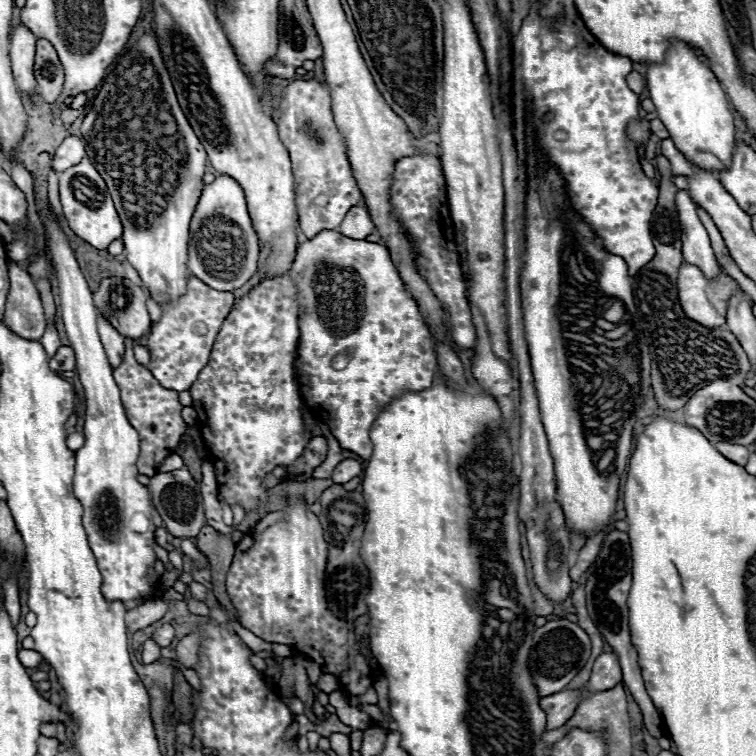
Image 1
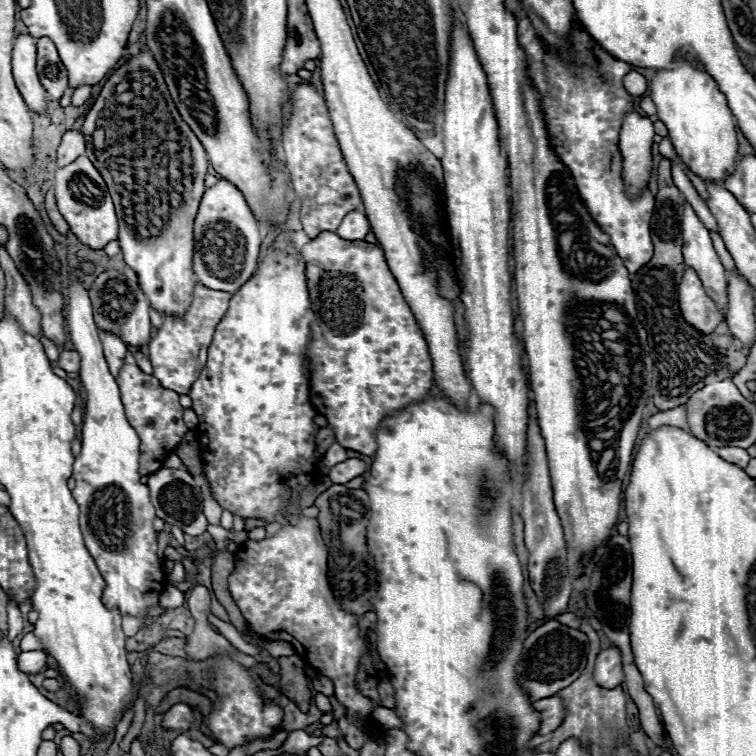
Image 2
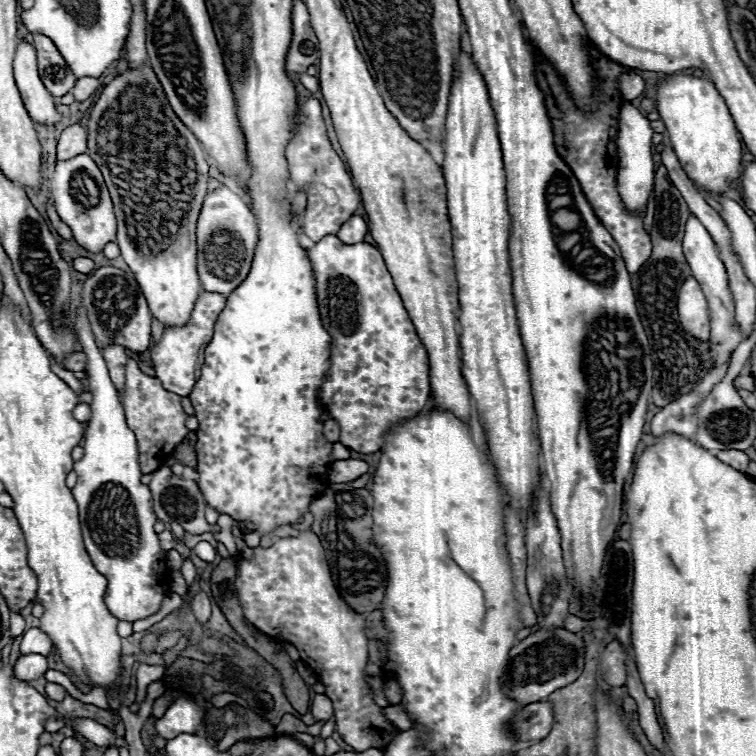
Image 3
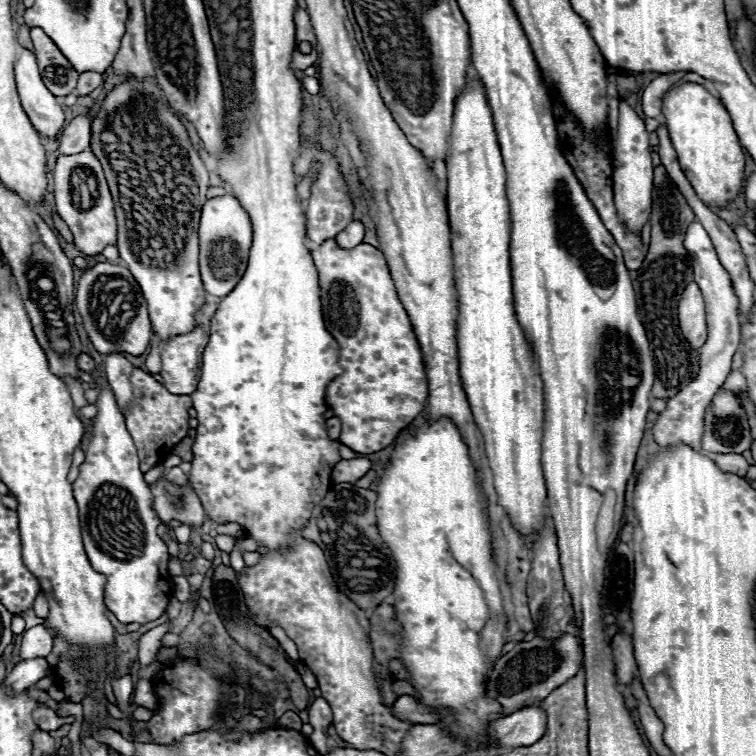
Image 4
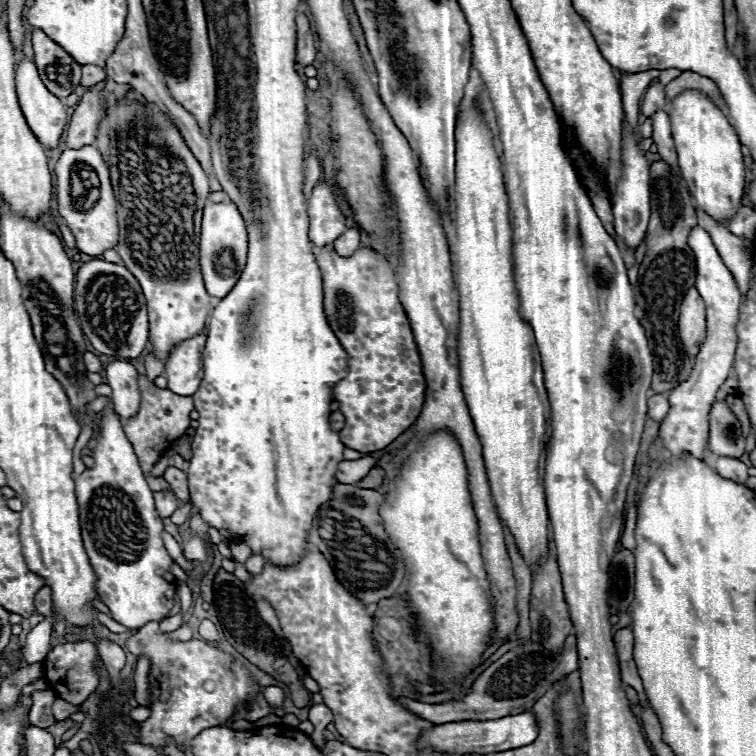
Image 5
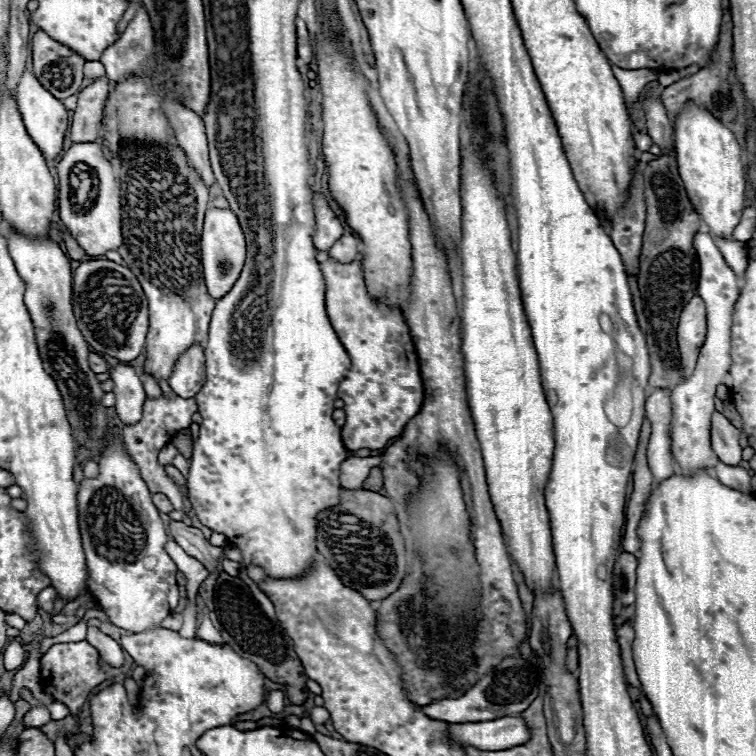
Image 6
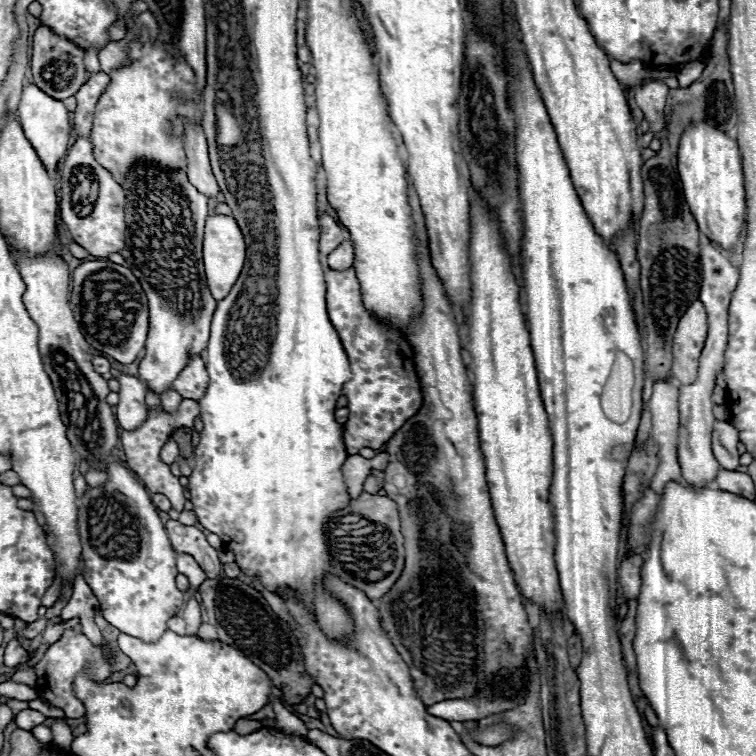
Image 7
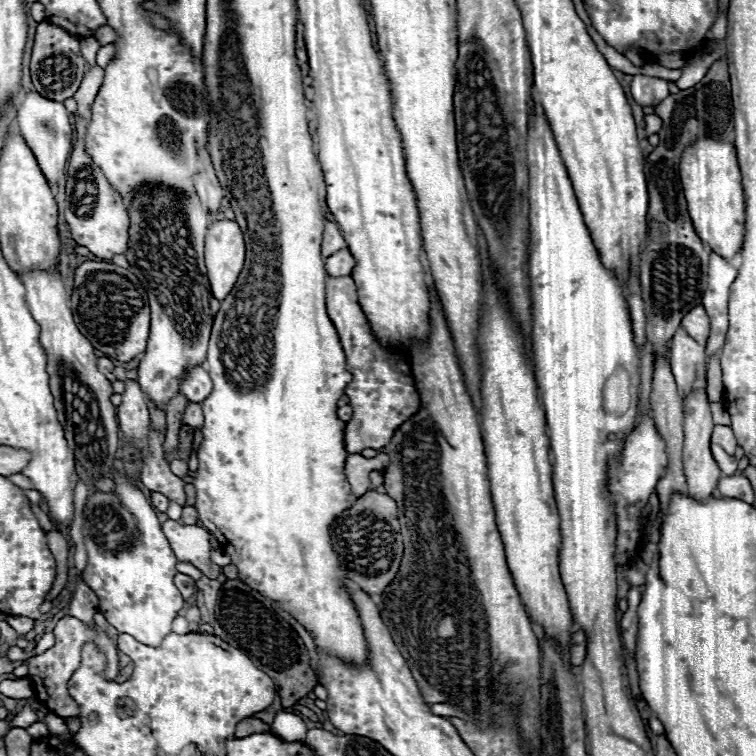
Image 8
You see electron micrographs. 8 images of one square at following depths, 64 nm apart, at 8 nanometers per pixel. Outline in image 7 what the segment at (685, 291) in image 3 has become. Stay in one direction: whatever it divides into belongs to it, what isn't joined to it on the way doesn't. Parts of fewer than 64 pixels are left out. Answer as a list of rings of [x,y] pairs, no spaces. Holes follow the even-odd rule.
[[[694,300],[682,314],[674,334],[674,378],[682,384],[696,380],[698,358],[706,340],[706,312],[700,300]]]

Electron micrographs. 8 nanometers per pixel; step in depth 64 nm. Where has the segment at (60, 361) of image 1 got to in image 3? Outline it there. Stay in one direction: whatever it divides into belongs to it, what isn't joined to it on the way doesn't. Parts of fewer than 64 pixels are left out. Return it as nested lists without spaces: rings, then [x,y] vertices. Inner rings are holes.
[[[74,352],[74,354],[70,354],[70,356],[64,358],[64,366],[66,366],[66,370],[72,370],[72,372],[80,372],[80,370],[84,370],[84,364],[86,364],[86,358],[84,358],[82,352]]]

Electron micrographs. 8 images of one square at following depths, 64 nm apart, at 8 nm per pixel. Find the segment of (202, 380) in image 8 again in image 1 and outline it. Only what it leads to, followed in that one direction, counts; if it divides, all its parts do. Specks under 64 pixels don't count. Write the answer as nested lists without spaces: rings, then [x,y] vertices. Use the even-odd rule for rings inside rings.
[[[190,276],[186,292],[182,296],[178,296],[176,300],[164,302],[160,306],[162,316],[158,322],[152,324],[150,334],[146,338],[146,346],[152,356],[148,368],[164,388],[170,388],[176,392],[190,390],[190,386],[198,378],[200,370],[208,364],[216,334],[218,334],[224,318],[232,310],[232,304],[234,304],[232,292],[214,290],[208,284],[204,284],[202,280],[198,280],[196,276]]]

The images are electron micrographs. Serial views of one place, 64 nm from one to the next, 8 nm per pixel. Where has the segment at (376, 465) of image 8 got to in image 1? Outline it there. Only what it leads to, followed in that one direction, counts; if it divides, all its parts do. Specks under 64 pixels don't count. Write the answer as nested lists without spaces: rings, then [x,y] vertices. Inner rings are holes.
[[[342,460],[342,462],[334,468],[332,480],[334,480],[336,484],[344,484],[344,482],[348,482],[348,480],[360,476],[360,474],[362,474],[360,462],[356,462],[356,460]]]

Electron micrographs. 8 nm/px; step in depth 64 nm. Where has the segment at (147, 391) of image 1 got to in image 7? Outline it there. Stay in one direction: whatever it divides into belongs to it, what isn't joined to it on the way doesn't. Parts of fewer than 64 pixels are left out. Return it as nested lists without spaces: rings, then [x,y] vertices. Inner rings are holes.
[[[182,400],[174,414],[170,414],[170,412],[166,412],[162,406],[158,406],[158,408],[154,408],[154,410],[148,410],[148,418],[146,418],[146,422],[144,422],[140,428],[136,428],[136,430],[122,430],[122,434],[120,434],[124,452],[126,452],[126,462],[128,462],[128,466],[138,474],[138,478],[144,482],[144,486],[146,486],[152,494],[160,492],[160,494],[168,496],[170,502],[172,502],[172,508],[178,510],[178,512],[182,512],[184,502],[186,502],[184,490],[182,490],[180,482],[178,482],[178,478],[172,476],[170,466],[160,460],[160,448],[166,444],[168,436],[170,436],[174,430],[194,426],[194,418],[196,418],[196,416],[200,416],[198,402],[196,402],[196,400]]]

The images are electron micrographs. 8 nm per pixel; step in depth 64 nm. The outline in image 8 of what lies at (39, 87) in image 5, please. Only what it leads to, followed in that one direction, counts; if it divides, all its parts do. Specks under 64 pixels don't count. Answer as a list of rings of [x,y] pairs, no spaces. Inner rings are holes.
[[[28,92],[18,108],[18,130],[24,136],[26,144],[34,152],[44,176],[48,178],[52,188],[58,188],[64,180],[64,164],[68,154],[72,152],[72,126],[70,116],[62,102],[52,102],[38,92]]]

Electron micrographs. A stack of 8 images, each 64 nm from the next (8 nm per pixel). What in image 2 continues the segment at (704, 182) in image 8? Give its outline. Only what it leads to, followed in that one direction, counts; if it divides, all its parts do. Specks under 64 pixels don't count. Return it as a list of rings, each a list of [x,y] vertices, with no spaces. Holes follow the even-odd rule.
[[[674,58],[672,70],[656,70],[650,88],[650,98],[658,108],[658,118],[666,124],[668,136],[682,162],[694,174],[712,182],[722,182],[732,174],[738,154],[736,120],[714,78],[694,62]]]

